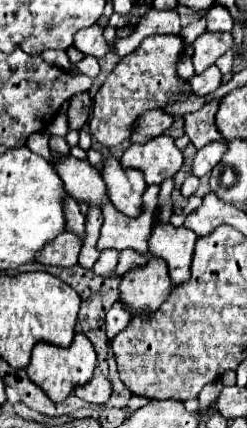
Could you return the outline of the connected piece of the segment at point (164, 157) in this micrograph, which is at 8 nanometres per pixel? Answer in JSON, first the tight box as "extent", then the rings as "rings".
{"extent":[123,135,183,185],"rings":[[[157,135],[145,143],[131,143],[123,157],[123,167],[141,169],[147,185],[161,185],[163,179],[173,177],[183,163],[183,153],[175,147],[171,135]]]}

